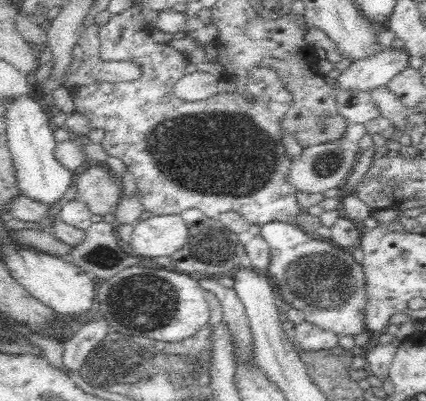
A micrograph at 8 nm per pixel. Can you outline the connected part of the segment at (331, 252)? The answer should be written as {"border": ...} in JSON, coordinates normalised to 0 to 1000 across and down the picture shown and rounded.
{"border":[[[634,554],[610,564],[613,589],[629,603],[629,666],[620,686],[638,688],[657,718],[662,746],[681,763],[709,776],[716,800],[742,810],[754,825],[775,825],[796,843],[808,835],[866,830],[854,808],[854,771],[864,761],[859,743],[859,693],[847,656],[831,653],[826,623],[803,621],[765,596],[707,574],[700,564],[667,554]]]}

